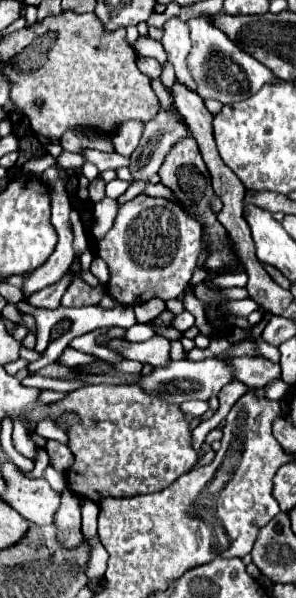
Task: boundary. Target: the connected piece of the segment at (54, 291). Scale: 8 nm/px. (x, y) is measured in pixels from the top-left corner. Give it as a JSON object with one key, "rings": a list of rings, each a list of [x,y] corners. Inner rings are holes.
{"rings":[[[67,273],[61,281],[27,297],[27,303],[33,307],[41,307],[41,309],[57,309],[57,307],[61,307],[61,295],[65,293],[69,283],[71,283],[71,273]]]}

